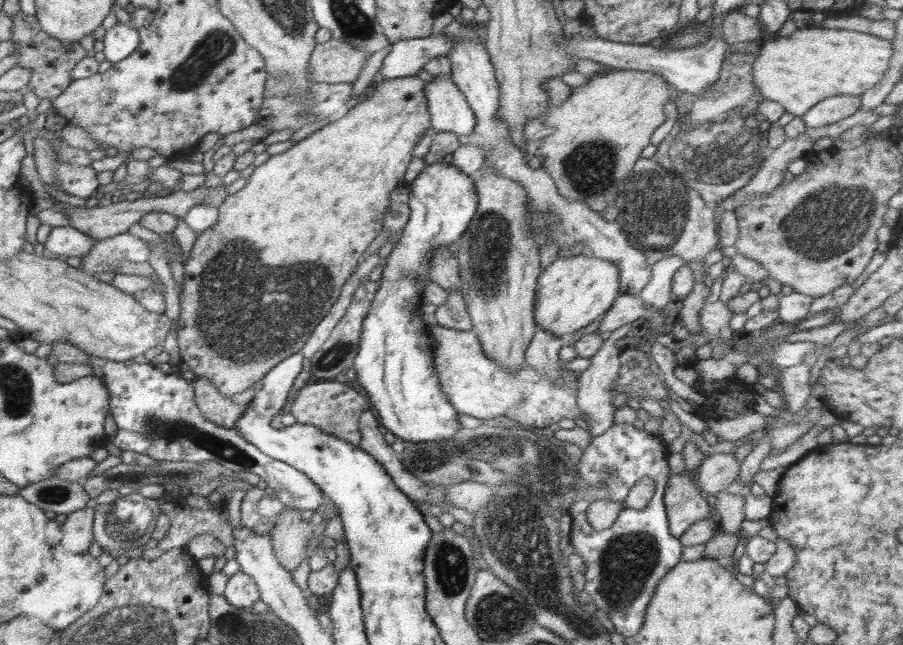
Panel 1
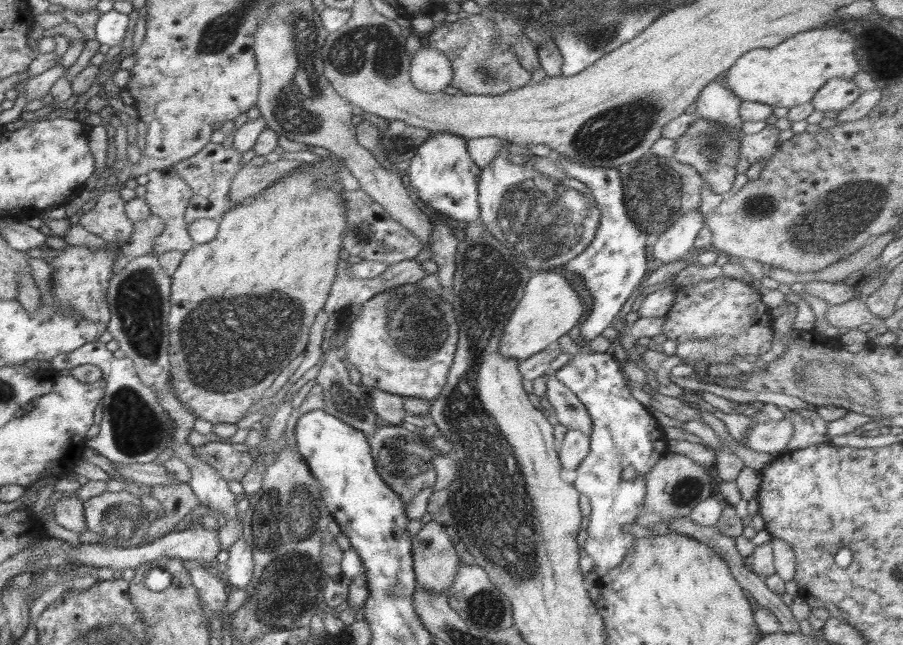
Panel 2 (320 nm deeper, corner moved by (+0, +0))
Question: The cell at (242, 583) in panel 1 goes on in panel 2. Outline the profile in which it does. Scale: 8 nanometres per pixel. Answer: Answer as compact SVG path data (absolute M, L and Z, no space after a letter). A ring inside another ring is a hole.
M241 536L229 548L230 559L226 565L229 583L235 588L245 589L254 574L254 562L250 545Z

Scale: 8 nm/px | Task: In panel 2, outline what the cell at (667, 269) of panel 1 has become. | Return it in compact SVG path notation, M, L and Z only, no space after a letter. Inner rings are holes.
M699 209L688 211L672 223L662 234L652 240L655 261L658 265L676 262L698 252L694 239L700 228L705 226Z

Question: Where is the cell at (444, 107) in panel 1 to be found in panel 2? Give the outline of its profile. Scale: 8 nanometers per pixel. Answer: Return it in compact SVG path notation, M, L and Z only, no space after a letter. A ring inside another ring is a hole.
M422 45L412 56L409 68L414 87L422 92L442 92L452 84L451 62L443 52L430 45Z

